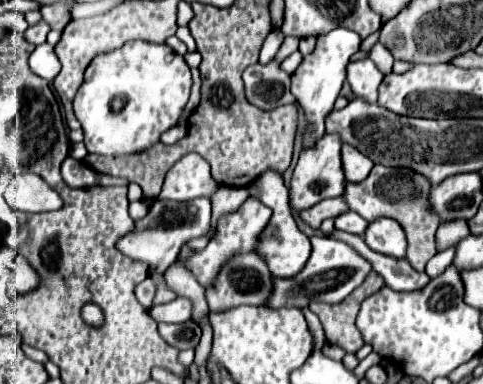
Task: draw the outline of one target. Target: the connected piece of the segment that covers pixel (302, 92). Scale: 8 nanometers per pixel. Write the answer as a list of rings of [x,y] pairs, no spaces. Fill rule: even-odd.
[[[335,28],[329,34],[317,38],[315,50],[311,54],[307,54],[303,58],[303,62],[299,64],[299,68],[293,72],[291,92],[297,98],[301,110],[305,112],[305,116],[309,120],[309,124],[303,132],[303,146],[305,148],[313,146],[315,140],[325,134],[323,120],[333,110],[333,104],[335,104],[335,100],[339,96],[339,90],[343,86],[343,80],[345,80],[349,58],[359,50],[359,46],[361,46],[359,34],[355,34],[353,30],[347,30],[347,28]]]

